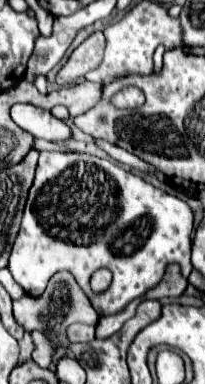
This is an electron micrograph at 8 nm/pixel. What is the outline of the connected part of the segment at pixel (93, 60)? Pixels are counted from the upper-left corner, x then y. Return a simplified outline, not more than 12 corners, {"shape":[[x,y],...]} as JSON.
{"shape":[[95,31],[57,73],[57,85],[79,81],[103,59],[105,35]]}

